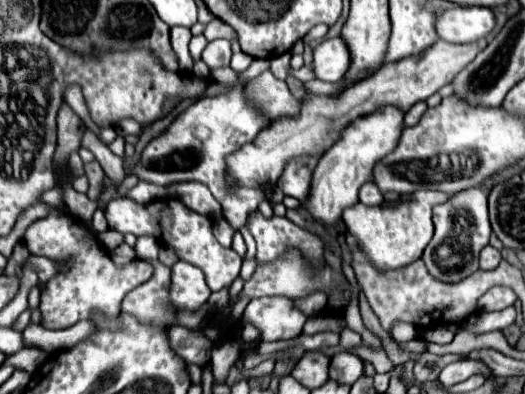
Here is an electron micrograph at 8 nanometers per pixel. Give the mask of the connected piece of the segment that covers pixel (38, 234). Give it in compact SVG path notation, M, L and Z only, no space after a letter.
M54 209L44 219L28 225L22 243L30 255L44 255L52 261L66 263L66 267L60 269L58 275L52 277L40 291L40 325L48 329L66 329L80 319L88 319L90 309L102 309L102 313L108 317L118 315L122 297L130 289L146 283L154 273L154 267L142 259L134 259L124 267L116 267L108 251L96 239L88 239L86 229L82 223L78 223L78 219Z

